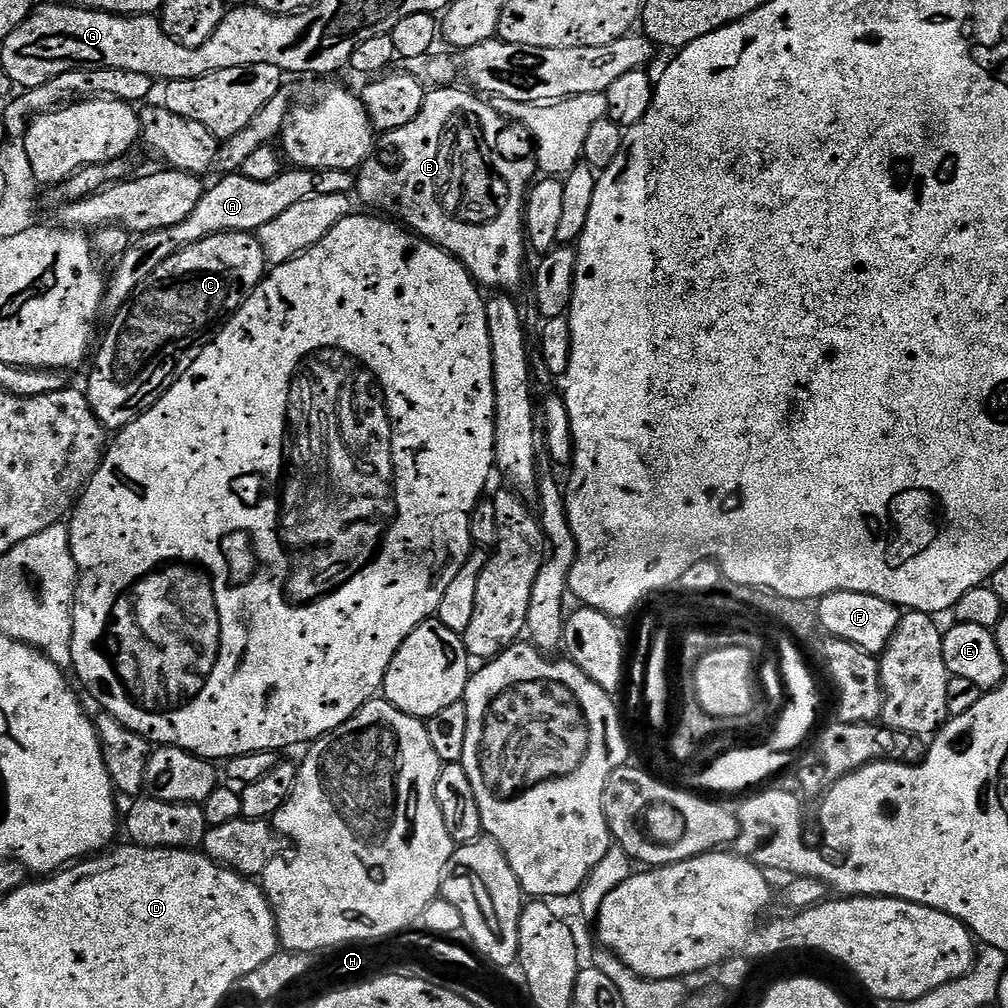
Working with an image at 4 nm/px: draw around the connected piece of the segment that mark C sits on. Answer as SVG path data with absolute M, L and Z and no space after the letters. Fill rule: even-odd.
M219 232L202 242L194 242L185 248L179 248L154 274L150 274L143 284L133 292L122 310L111 318L112 325L100 344L100 353L96 356L96 369L88 376L86 395L98 422L108 430L125 428L134 422L143 412L150 410L182 378L185 368L189 368L192 359L210 343L216 335L215 320L223 321L237 312L245 298L250 295L266 275L264 251L259 235L251 232Z

